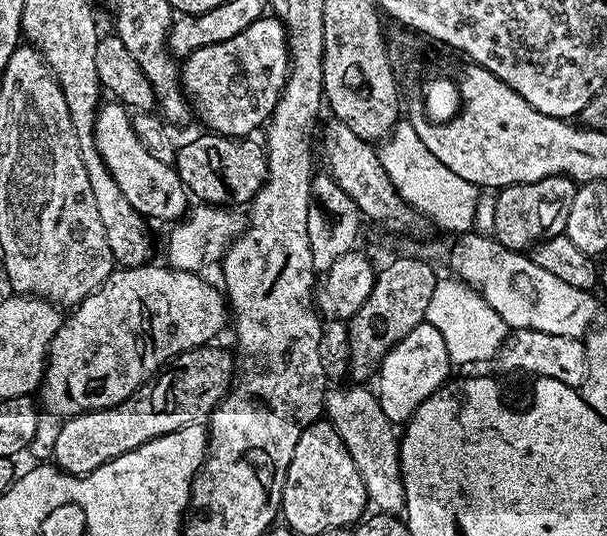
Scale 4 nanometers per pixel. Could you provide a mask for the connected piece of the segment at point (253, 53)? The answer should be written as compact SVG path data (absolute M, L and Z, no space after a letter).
M266 16L260 18L251 24L251 28L247 28L243 32L239 32L239 36L231 36L231 40L223 40L219 44L211 44L207 48L199 48L195 53L188 55L184 59L183 65L180 67L181 85L190 101L195 104L195 110L201 113L201 118L206 122L208 129L215 134L221 134L224 138L236 138L238 140L248 139L257 129L260 131L262 127L268 123L269 118L273 115L273 109L278 100L281 99L281 93L285 87L285 81L289 79L289 35L285 32L285 25L279 19Z

